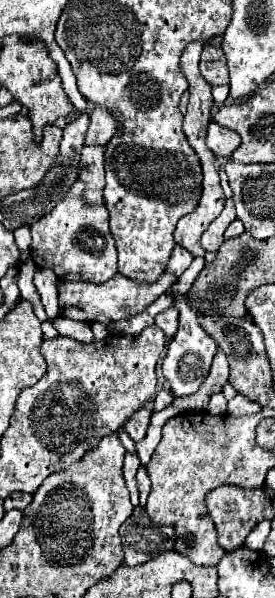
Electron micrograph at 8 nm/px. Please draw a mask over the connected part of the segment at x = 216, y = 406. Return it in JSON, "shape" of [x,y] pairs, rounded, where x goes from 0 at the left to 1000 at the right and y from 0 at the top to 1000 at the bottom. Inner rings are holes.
{"shape":[[[782,657],[782,661],[767,664],[767,671],[760,671],[753,687],[760,687],[767,694],[804,694],[804,691],[818,691],[818,687],[825,687],[825,667],[818,667],[804,657]]]}

